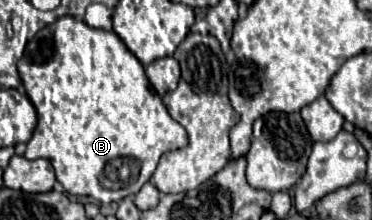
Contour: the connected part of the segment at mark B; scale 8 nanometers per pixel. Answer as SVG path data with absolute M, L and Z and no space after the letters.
M59 17L55 23L43 27L33 41L27 43L25 47L25 55L19 59L17 63L17 69L19 69L19 75L21 75L21 81L25 85L25 91L27 91L27 97L31 99L31 103L35 105L37 109L37 127L33 131L33 137L29 139L27 143L27 151L25 151L25 157L27 159L37 159L37 157L43 157L43 159L49 159L53 169L55 169L55 175L57 175L57 181L63 185L63 189L71 195L89 195L93 197L95 201L99 203L113 203L113 201L121 201L129 195L135 195L153 175L157 163L159 163L159 157L167 151L175 151L175 149L181 149L187 145L187 131L185 127L181 127L179 123L175 123L175 119L171 119L171 115L167 113L161 97L155 93L155 89L151 87L147 75L145 75L145 69L143 65L139 63L139 59L125 47L125 43L113 33L113 31L105 31L105 29L93 29L89 25L85 25L85 21L81 19L75 19L75 17Z

